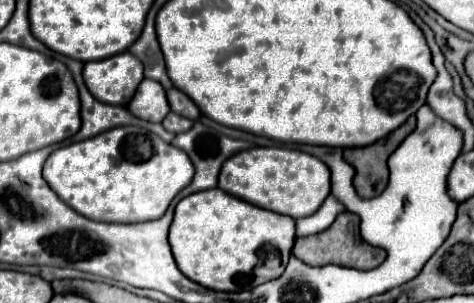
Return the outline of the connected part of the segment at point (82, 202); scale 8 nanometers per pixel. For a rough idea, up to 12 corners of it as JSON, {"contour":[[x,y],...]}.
{"contour":[[134,125],[64,145],[44,179],[108,223],[160,219],[192,177]]}

